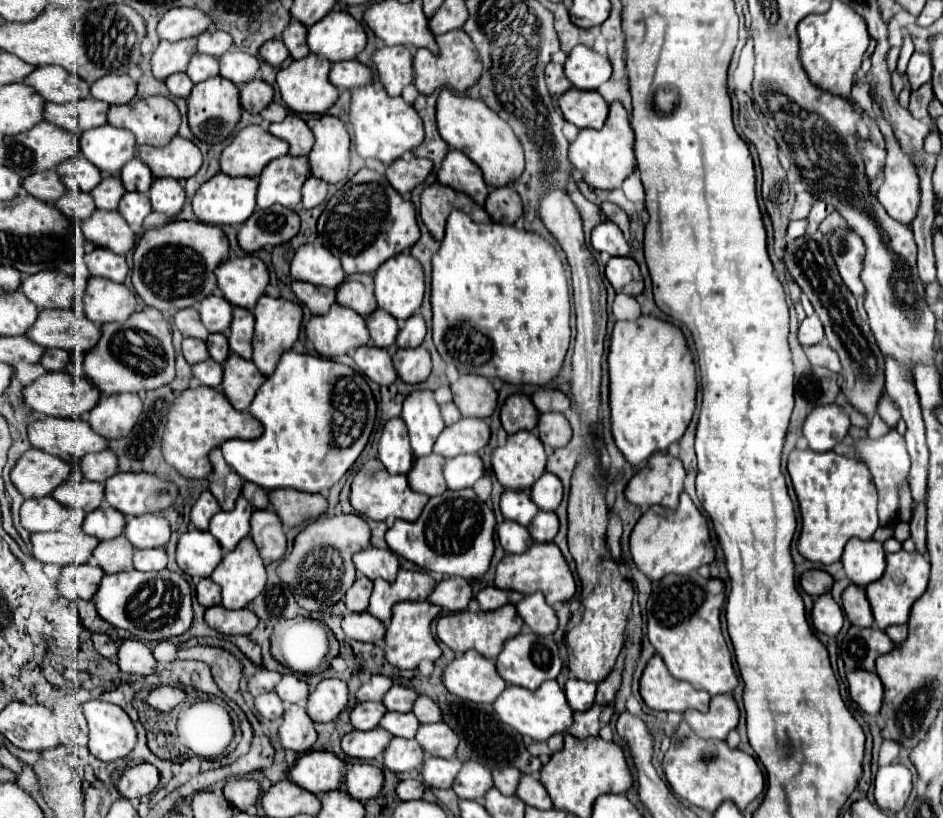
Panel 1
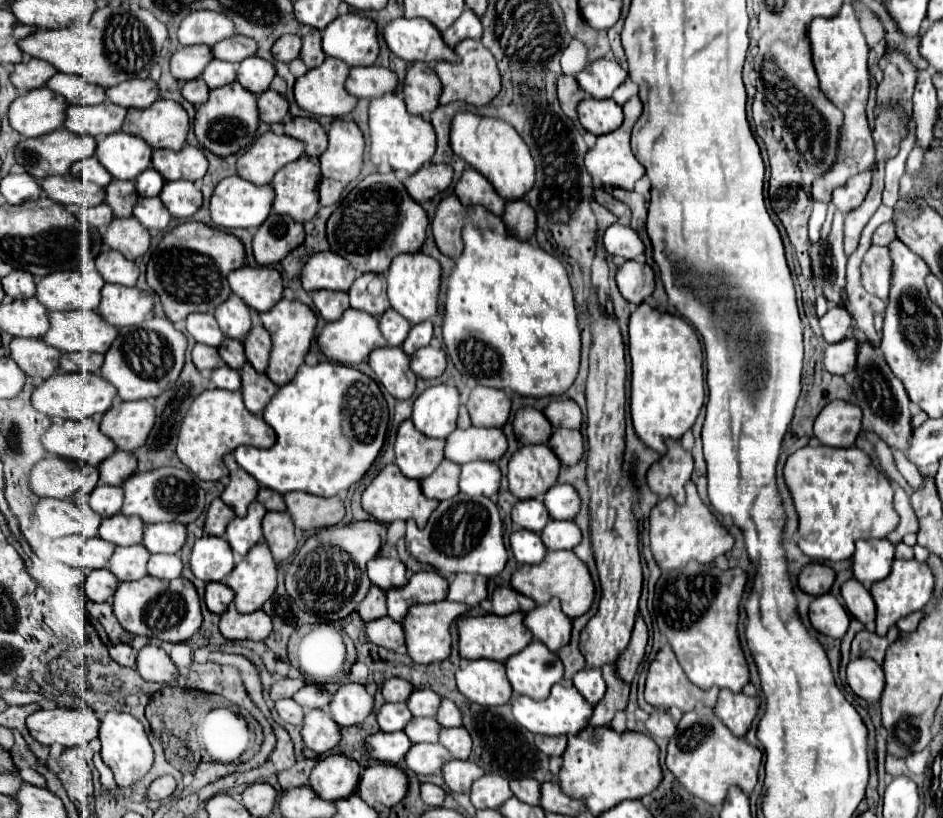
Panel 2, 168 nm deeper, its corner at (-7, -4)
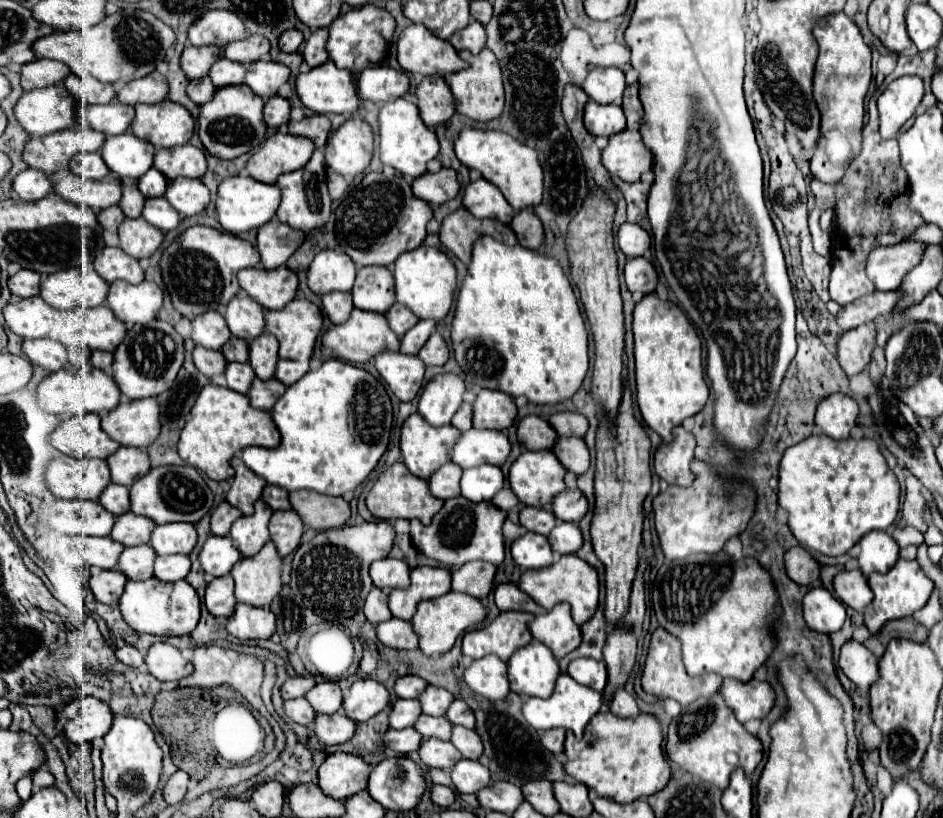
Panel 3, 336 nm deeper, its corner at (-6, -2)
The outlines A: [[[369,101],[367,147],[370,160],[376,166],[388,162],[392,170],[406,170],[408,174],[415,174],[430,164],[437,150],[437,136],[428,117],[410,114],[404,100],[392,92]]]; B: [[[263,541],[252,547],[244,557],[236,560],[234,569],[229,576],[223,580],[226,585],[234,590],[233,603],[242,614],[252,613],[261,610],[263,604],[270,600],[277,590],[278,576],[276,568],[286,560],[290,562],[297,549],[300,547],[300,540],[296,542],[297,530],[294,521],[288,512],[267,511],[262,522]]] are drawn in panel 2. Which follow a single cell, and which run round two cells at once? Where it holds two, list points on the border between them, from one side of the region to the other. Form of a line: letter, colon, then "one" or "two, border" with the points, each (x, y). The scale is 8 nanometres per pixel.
A: one
B: two, border (263, 540), (269, 547), (272, 558), (279, 564)

